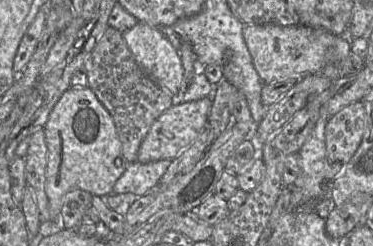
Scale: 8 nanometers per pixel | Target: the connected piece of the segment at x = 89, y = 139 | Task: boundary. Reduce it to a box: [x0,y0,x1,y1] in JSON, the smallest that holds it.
[43,87,130,217]

